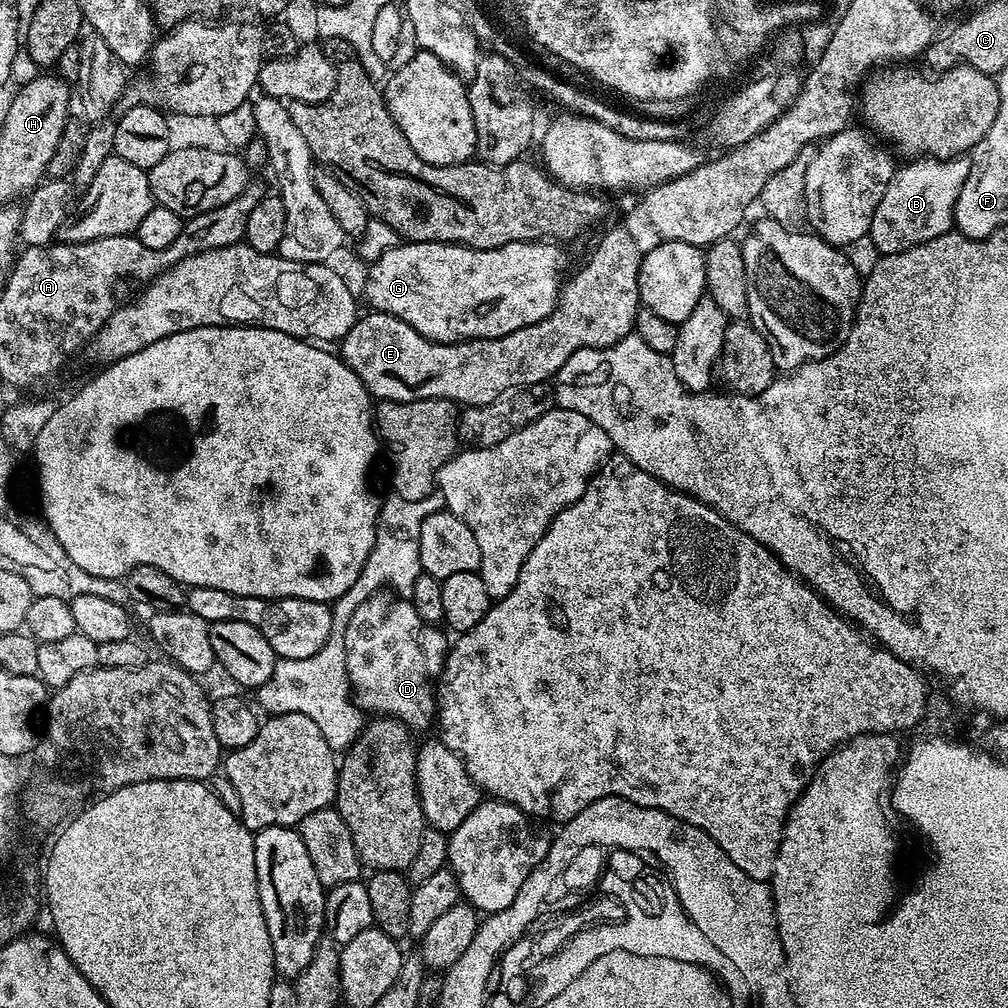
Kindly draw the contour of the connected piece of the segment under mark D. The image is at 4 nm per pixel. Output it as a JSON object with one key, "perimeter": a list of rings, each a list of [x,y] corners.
{"perimeter":[[[374,594],[362,602],[358,610],[354,610],[344,635],[348,681],[352,684],[356,705],[365,713],[390,716],[419,734],[431,724],[433,727],[438,716],[438,681],[440,673],[444,671],[450,640],[439,632],[441,629],[437,625],[425,622],[411,602],[404,598],[396,599],[400,600],[387,600],[384,594]]]}

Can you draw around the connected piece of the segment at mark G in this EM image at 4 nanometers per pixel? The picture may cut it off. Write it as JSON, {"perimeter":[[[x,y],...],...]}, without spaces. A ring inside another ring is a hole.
{"perimeter":[[[527,240],[526,242],[514,242],[501,248],[491,248],[490,250],[478,250],[477,248],[467,248],[464,244],[433,244],[432,242],[401,242],[394,250],[386,250],[382,258],[371,261],[368,277],[366,278],[363,299],[368,299],[368,308],[377,312],[394,314],[402,318],[418,334],[430,338],[434,342],[443,344],[457,344],[459,340],[501,340],[506,334],[514,334],[514,330],[525,328],[531,324],[542,322],[556,308],[556,302],[560,298],[562,291],[562,279],[560,280],[559,272],[564,268],[564,256],[559,252],[557,245],[552,242],[537,242]]]}

